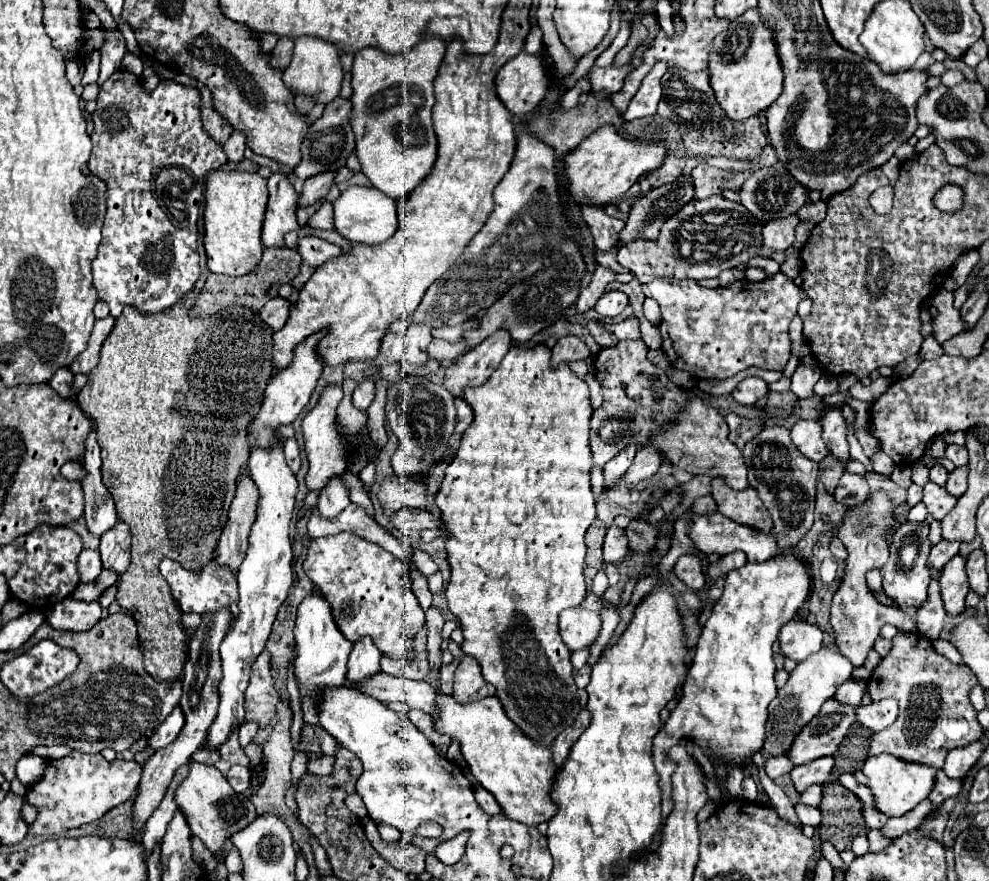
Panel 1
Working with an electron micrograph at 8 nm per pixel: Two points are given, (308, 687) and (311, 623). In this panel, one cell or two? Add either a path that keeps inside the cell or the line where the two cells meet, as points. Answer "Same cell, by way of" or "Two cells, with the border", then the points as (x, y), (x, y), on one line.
Same cell, by way of (318, 631)

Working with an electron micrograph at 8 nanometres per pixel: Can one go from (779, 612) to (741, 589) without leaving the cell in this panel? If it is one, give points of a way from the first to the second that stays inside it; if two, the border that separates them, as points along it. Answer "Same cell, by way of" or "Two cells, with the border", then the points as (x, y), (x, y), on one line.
Same cell, by way of (773, 594)

